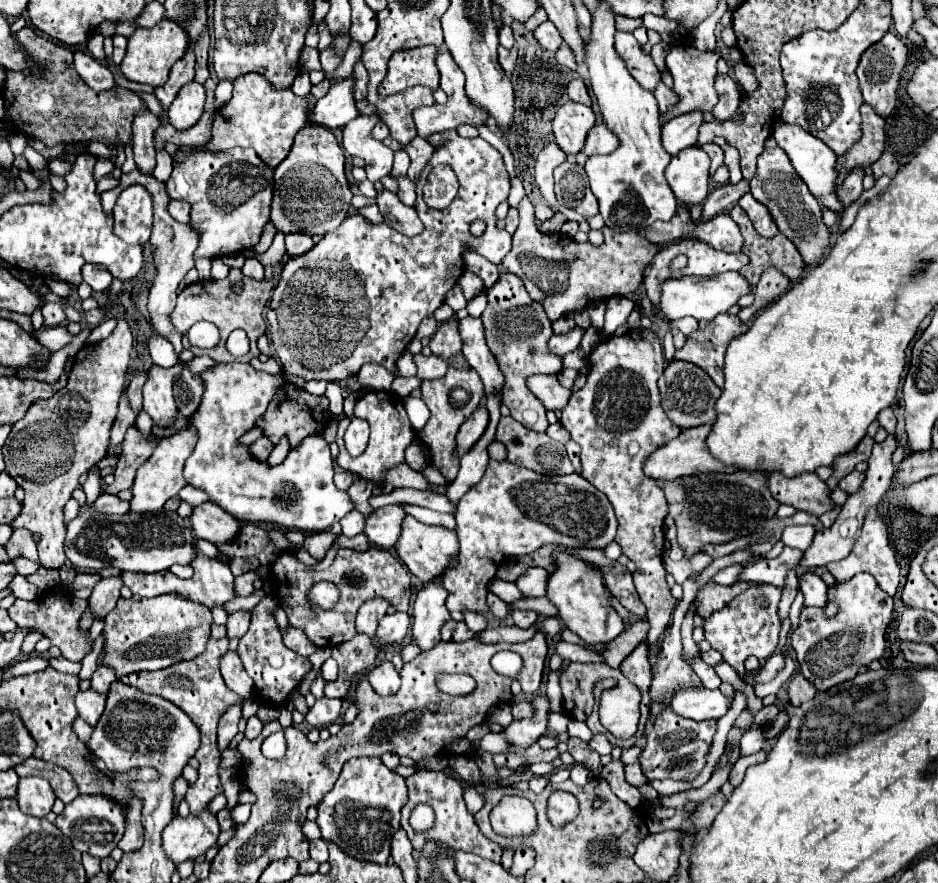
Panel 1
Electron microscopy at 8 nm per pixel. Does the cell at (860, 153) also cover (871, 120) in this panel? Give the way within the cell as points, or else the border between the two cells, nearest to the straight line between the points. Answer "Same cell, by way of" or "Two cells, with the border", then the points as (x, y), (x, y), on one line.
Same cell, by way of (868, 138)

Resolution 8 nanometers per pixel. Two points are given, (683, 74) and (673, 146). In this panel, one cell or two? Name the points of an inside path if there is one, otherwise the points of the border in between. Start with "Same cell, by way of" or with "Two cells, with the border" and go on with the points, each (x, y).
Two cells, with the border (663, 124), (667, 123), (670, 119), (673, 119), (675, 116), (683, 115), (684, 113), (695, 111), (696, 109), (701, 109), (705, 112)

